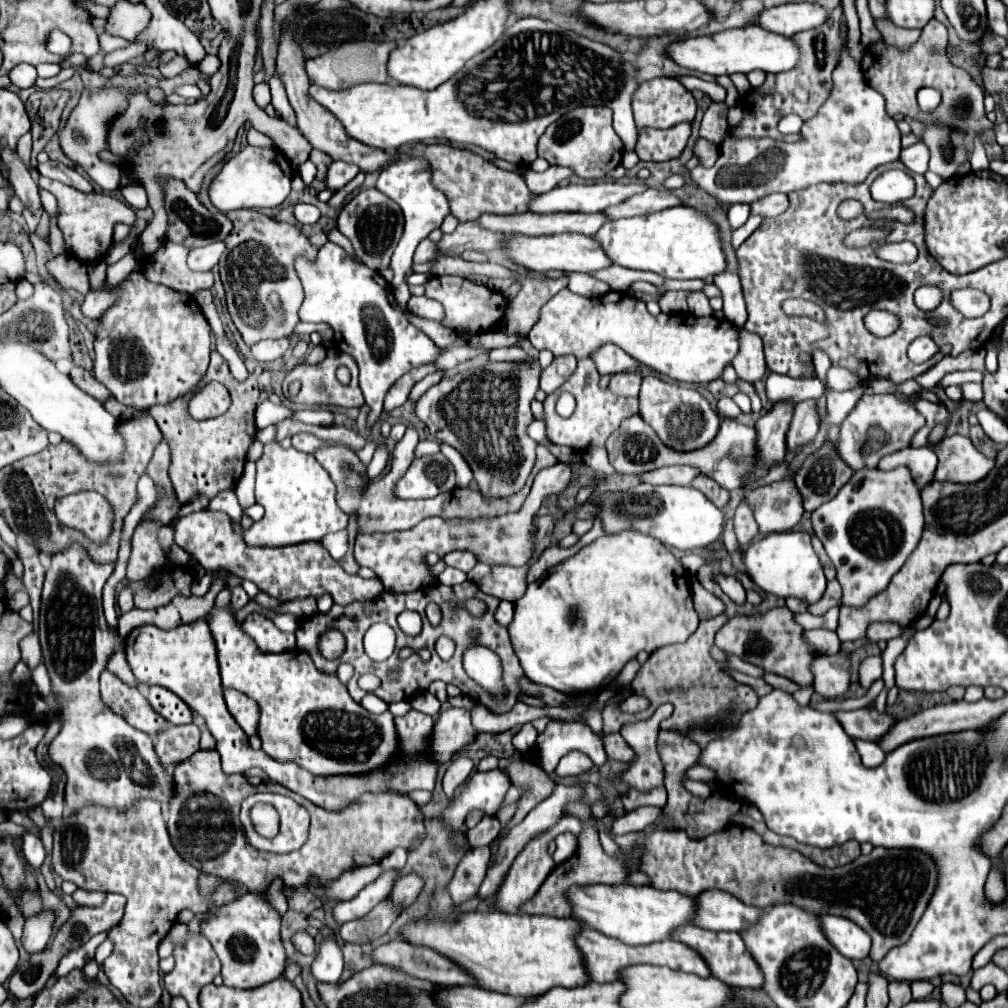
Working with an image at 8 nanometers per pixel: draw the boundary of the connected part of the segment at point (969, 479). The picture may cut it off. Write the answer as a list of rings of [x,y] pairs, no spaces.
[[[946,436],[936,448],[938,468],[934,478],[938,482],[976,484],[984,480],[994,468],[996,460],[984,456],[968,436]]]

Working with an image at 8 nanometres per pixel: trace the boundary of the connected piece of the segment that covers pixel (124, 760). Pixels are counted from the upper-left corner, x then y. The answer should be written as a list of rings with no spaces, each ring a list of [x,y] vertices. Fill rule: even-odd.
[[[70,544],[64,550],[52,554],[50,566],[46,570],[44,588],[42,588],[42,606],[40,606],[40,644],[42,656],[52,680],[52,692],[62,702],[62,728],[60,734],[52,740],[48,752],[50,758],[66,774],[66,806],[70,814],[80,812],[88,804],[100,804],[104,808],[130,808],[138,800],[152,798],[160,804],[168,804],[174,794],[174,778],[158,762],[154,742],[148,734],[132,728],[124,718],[116,716],[100,700],[98,676],[106,666],[108,656],[122,644],[118,632],[110,632],[104,612],[102,612],[102,586],[114,572],[116,562],[98,564],[90,560],[82,544]]]

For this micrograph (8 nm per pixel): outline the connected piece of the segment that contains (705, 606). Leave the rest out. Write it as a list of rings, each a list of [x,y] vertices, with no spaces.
[[[696,578],[690,580],[690,596],[692,596],[694,610],[698,612],[700,620],[714,618],[718,614],[724,614],[724,610],[726,610],[724,602],[718,596],[714,596],[712,592],[708,592]]]

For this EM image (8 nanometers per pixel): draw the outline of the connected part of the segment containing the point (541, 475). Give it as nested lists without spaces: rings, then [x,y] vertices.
[[[558,462],[550,468],[544,468],[542,472],[538,472],[538,476],[532,484],[532,492],[526,498],[520,512],[500,516],[498,520],[474,520],[474,522],[452,520],[452,522],[444,522],[440,518],[426,518],[420,524],[416,524],[414,528],[404,530],[404,532],[390,532],[390,534],[360,532],[356,536],[356,544],[354,544],[354,558],[360,566],[372,568],[378,574],[384,588],[390,590],[390,592],[414,592],[414,590],[420,590],[428,584],[430,570],[424,564],[424,556],[428,552],[448,554],[452,550],[470,550],[484,564],[524,566],[532,560],[532,554],[534,554],[534,548],[536,548],[534,516],[538,514],[542,500],[550,494],[558,494],[560,490],[564,490],[570,482],[570,476],[572,476],[570,464]]]

